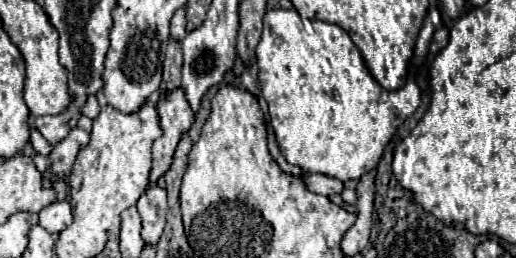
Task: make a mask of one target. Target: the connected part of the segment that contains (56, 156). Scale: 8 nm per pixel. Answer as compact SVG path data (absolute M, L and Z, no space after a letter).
M72 128L70 134L52 148L50 152L50 162L52 162L52 174L46 176L52 186L56 186L58 192L58 200L66 200L68 198L68 184L66 184L66 176L70 174L76 154L80 152L80 146L88 144L90 134L84 132L82 128Z

